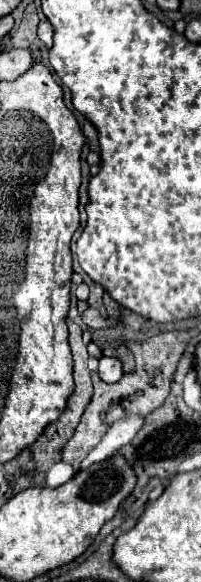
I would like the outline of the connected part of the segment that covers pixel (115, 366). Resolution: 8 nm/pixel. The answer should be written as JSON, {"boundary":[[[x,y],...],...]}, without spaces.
{"boundary":[[[102,356],[100,358],[100,366],[98,366],[98,374],[104,382],[118,382],[122,378],[122,362],[120,358],[108,358]]]}

